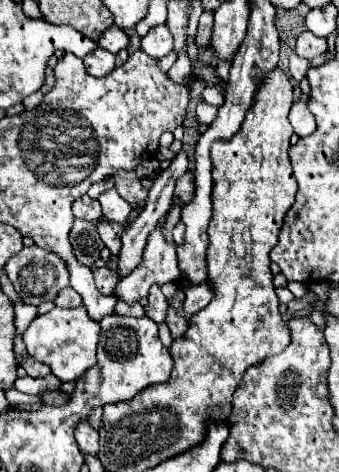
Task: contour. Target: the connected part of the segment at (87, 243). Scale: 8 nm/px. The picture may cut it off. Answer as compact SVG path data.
M84 219L74 221L74 227L70 231L70 243L74 247L76 259L90 269L100 259L100 251L104 249L104 241L100 239L96 225Z

